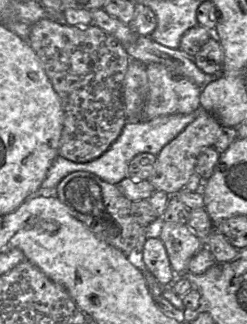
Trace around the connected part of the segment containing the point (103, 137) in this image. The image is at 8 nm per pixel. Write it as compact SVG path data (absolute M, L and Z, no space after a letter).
M43 18L31 26L28 43L37 54L52 86L60 97L64 112L59 155L77 163L101 156L121 134L127 123L123 102L123 80L130 60L121 42L91 24L71 26L64 21Z

